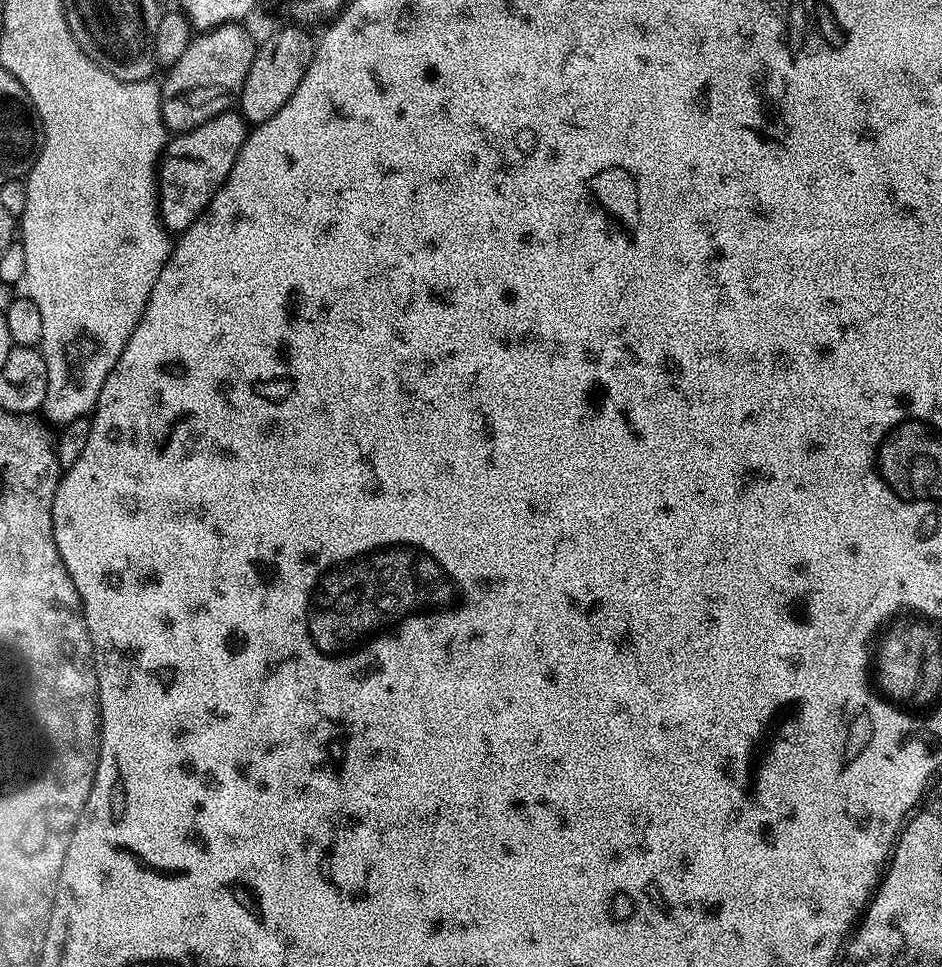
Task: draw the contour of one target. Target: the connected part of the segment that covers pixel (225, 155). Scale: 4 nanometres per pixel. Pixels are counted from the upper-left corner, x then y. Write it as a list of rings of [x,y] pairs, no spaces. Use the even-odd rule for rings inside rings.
[[[229,110],[220,112],[214,118],[202,122],[202,126],[173,135],[165,143],[158,161],[158,207],[160,222],[164,225],[165,230],[170,234],[184,232],[203,214],[208,203],[214,198],[214,194],[226,182],[226,178],[238,158],[238,150],[242,150],[249,131],[250,125],[239,111]]]

